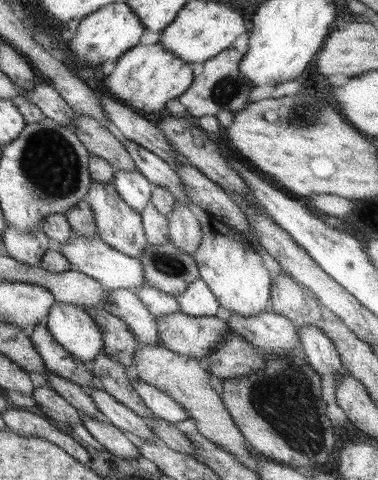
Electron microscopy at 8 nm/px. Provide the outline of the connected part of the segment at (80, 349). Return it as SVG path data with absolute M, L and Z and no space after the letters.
M56 302L49 311L46 328L57 344L85 364L95 360L104 349L99 325L80 306Z

